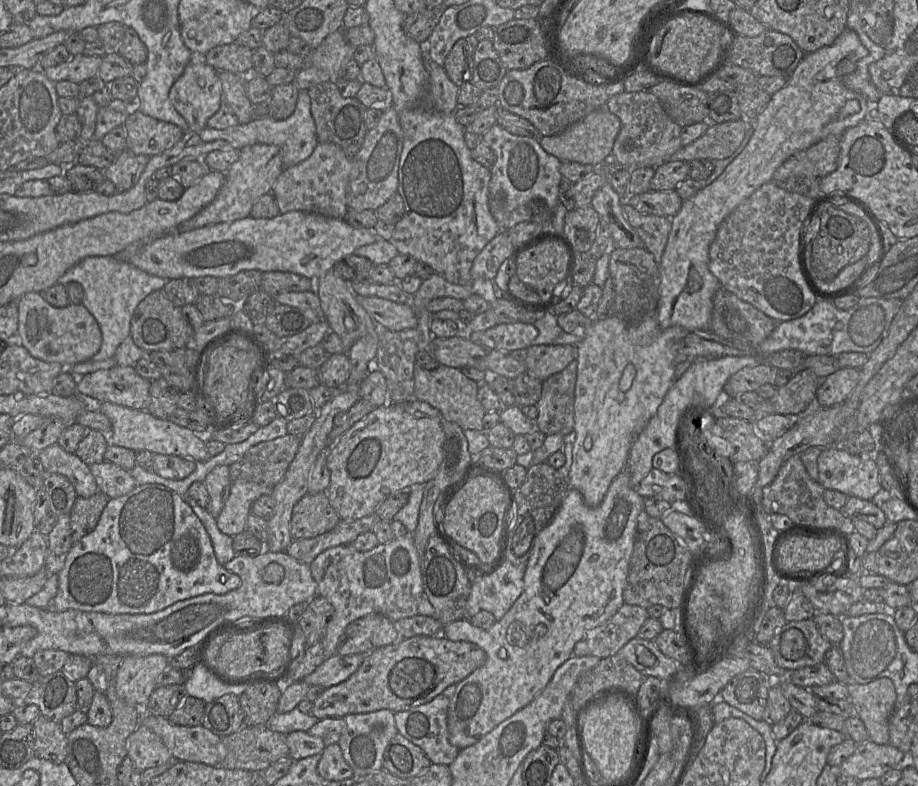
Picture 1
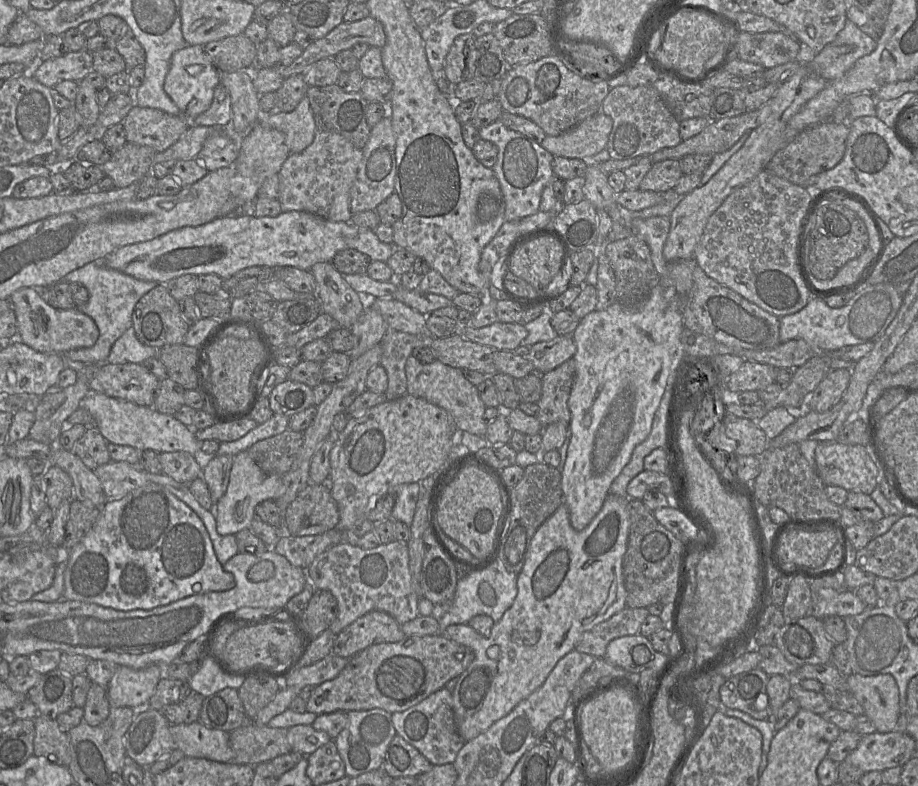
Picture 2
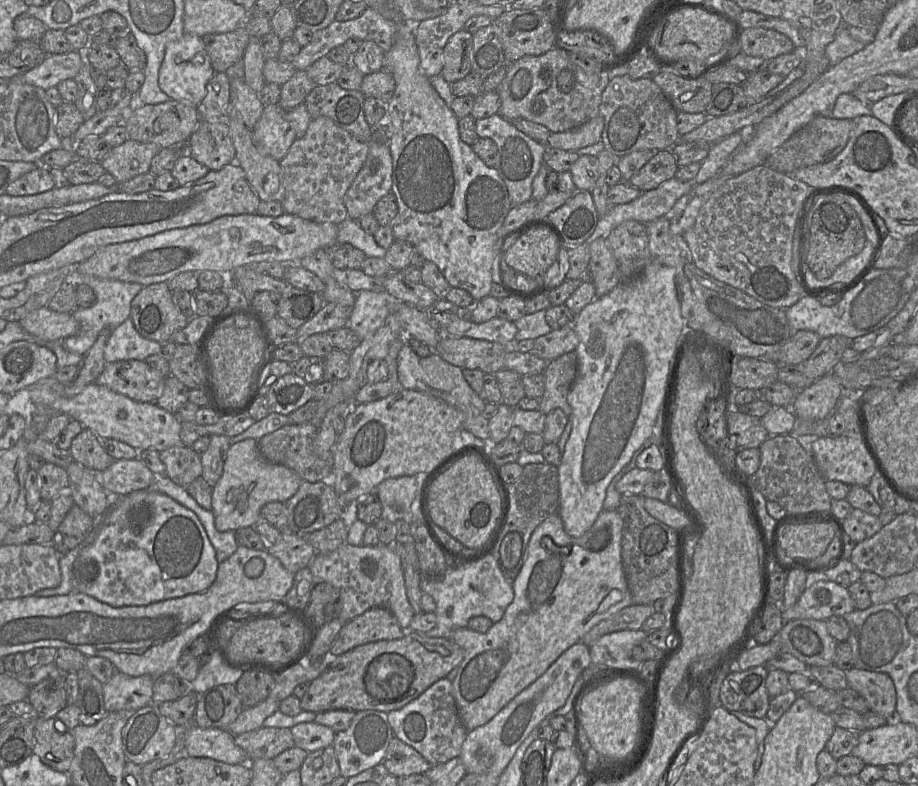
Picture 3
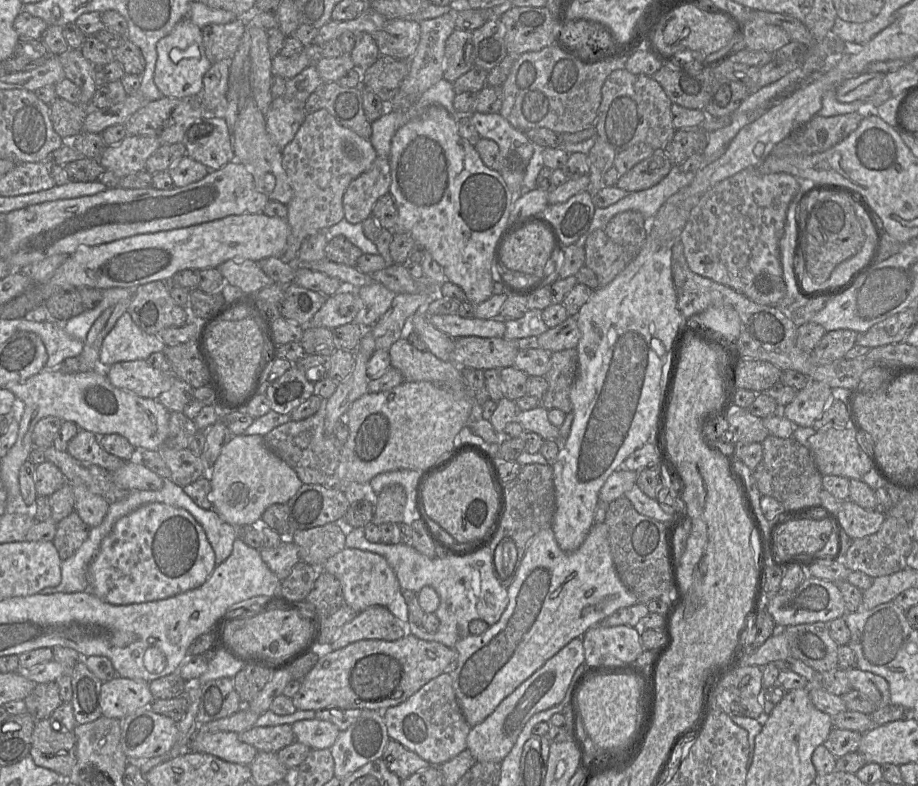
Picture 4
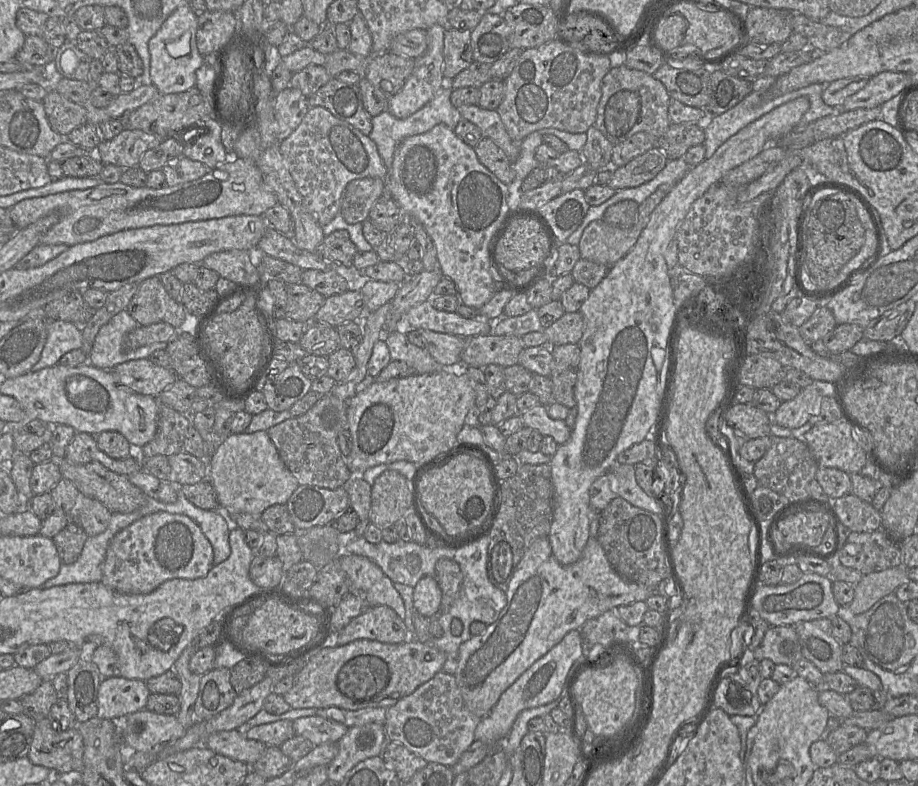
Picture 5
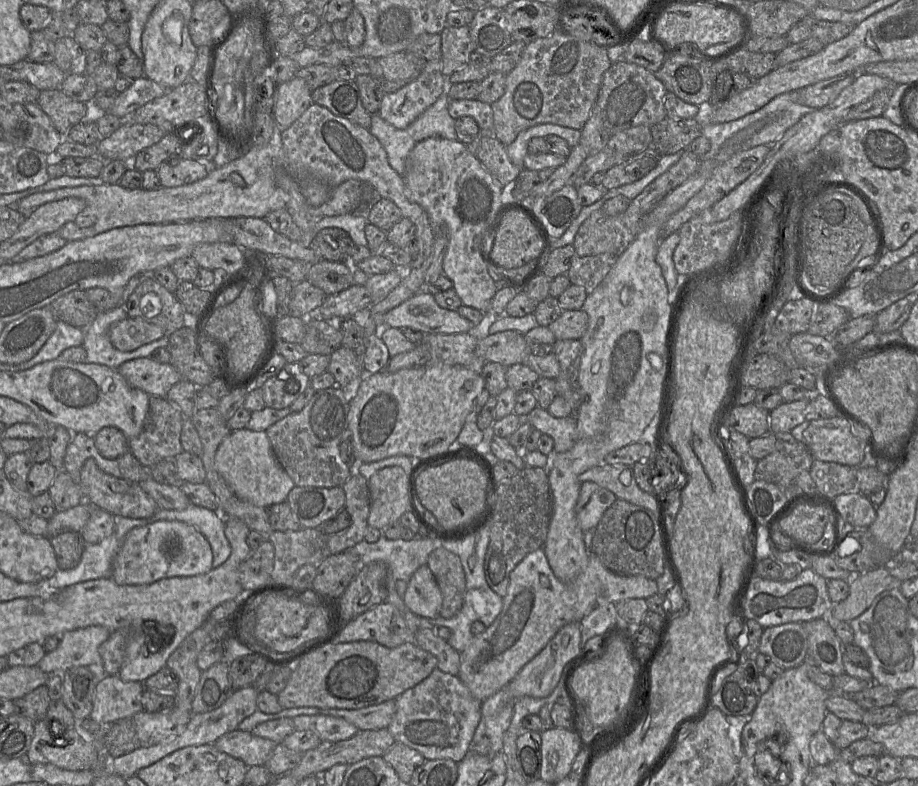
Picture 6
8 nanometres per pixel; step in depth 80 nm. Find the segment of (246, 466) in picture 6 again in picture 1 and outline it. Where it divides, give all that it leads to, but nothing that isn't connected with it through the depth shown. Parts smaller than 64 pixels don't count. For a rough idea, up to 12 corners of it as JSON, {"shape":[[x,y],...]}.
{"shape":[[237,479],[216,518],[219,530],[247,530],[251,505],[274,487]]}

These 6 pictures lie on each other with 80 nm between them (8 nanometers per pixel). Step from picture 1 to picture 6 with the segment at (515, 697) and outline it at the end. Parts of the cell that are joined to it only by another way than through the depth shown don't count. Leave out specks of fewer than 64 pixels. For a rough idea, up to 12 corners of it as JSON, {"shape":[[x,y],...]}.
{"shape":[[543,548],[510,574],[503,607],[461,653],[457,677],[483,702],[599,598],[658,593],[590,553],[575,580]]}

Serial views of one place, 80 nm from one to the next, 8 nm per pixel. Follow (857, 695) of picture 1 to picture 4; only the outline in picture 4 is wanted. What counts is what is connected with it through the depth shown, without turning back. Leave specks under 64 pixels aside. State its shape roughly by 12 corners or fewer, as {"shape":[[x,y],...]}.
{"shape":[[858,668],[845,671],[852,689],[876,710],[891,704],[888,682]]}

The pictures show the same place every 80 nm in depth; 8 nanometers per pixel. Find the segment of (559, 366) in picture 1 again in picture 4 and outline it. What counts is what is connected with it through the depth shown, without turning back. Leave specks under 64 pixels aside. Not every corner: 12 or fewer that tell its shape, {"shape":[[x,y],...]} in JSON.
{"shape":[[575,316],[538,336],[549,353],[576,348],[581,338]]}

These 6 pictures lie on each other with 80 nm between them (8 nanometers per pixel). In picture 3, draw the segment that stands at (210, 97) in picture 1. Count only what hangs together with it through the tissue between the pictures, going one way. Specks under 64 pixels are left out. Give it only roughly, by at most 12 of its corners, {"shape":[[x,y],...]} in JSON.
{"shape":[[203,38],[167,44],[158,84],[198,106],[215,73]]}

